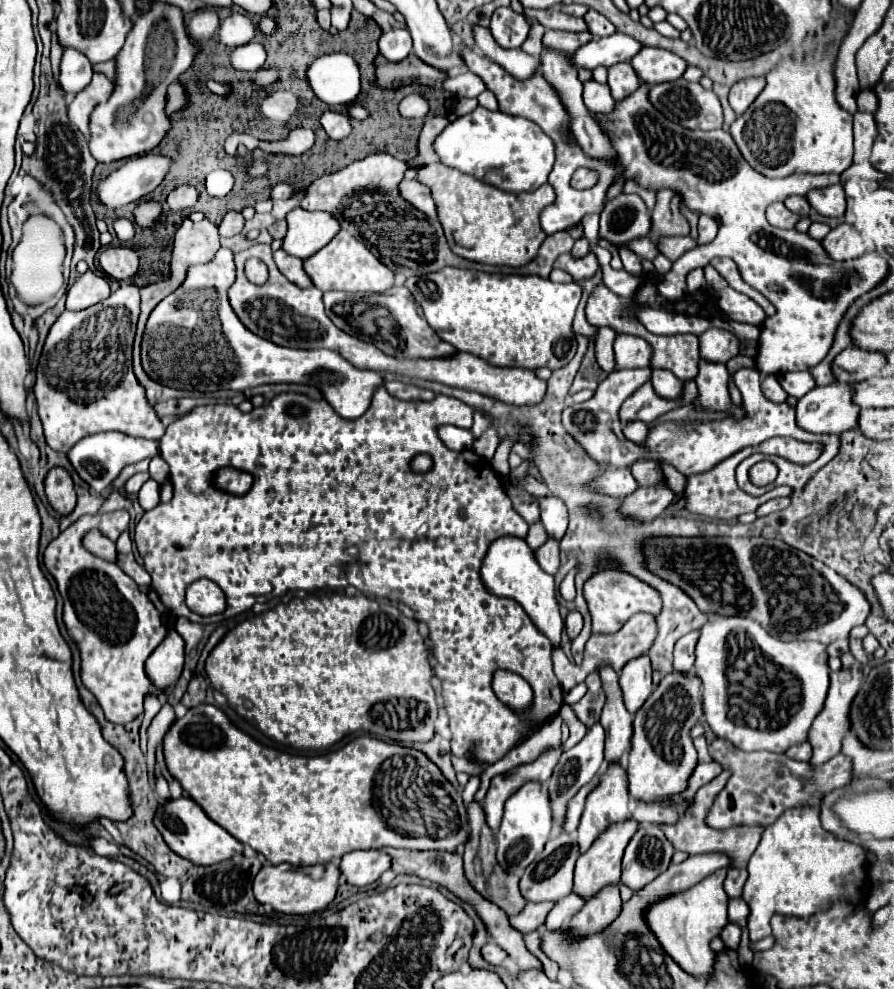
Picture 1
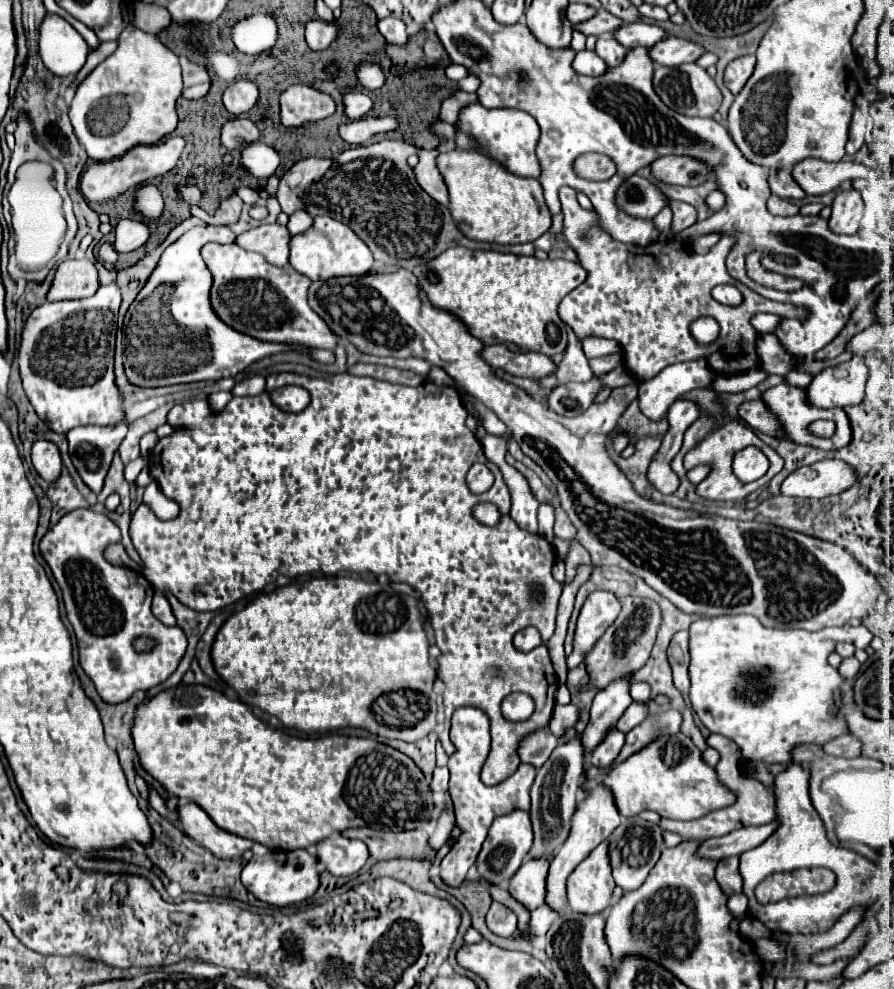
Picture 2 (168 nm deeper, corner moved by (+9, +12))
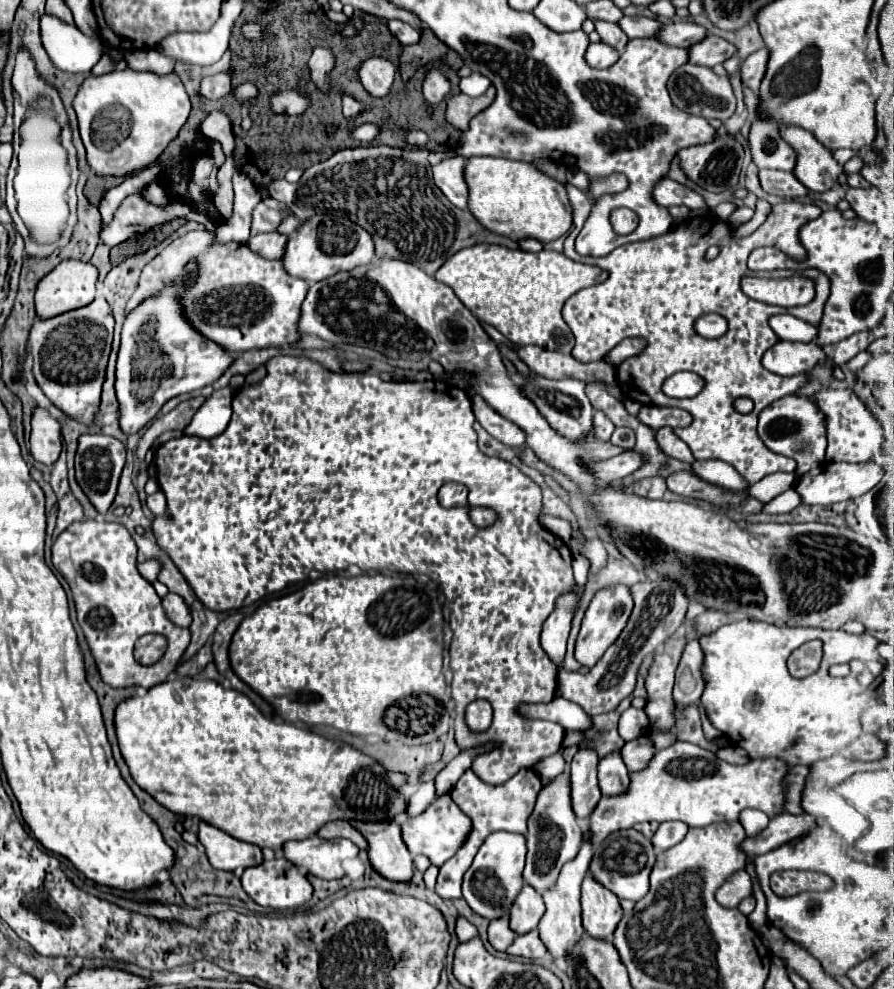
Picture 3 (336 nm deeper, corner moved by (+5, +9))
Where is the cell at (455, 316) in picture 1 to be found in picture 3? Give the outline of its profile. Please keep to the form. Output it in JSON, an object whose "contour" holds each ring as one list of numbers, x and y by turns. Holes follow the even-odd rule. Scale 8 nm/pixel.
{"contour":[[473,245,457,251,435,273,435,279,449,285,461,303,479,321,493,325,515,345,539,345,545,349,571,353,575,339,561,317,565,301,591,285,603,283,609,273,595,265,577,263,557,251,527,253,503,245]]}

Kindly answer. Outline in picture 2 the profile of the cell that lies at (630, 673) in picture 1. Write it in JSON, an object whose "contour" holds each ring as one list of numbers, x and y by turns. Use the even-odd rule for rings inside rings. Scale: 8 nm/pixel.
{"contour":[[631,676,617,678,605,690,597,692,591,706,591,720,585,732,581,734,587,754,603,740,607,730,615,726,617,720,623,716,623,712,631,706,633,698,629,694,629,688,631,688]]}

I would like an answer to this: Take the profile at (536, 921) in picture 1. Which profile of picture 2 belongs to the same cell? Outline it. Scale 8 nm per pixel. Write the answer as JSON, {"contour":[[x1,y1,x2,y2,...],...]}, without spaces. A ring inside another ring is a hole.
{"contour":[[493,902,489,912,487,912,487,926,497,934,497,936,511,936,515,930,517,930,517,918,515,914,499,904,499,902]]}

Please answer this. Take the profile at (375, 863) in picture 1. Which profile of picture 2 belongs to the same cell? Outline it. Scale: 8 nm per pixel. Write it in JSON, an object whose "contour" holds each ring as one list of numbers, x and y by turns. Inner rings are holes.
{"contour":[[331,834,317,844,317,858,333,876,349,876,365,866,369,848,361,840,349,840,341,834]]}

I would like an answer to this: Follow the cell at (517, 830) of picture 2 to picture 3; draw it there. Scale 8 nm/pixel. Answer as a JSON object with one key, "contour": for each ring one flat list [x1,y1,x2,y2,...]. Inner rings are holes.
{"contour":[[497,831,485,839,463,879,463,897,477,915,489,921,509,917,509,909,523,887,521,873,525,867,525,853,525,837,519,833]]}

